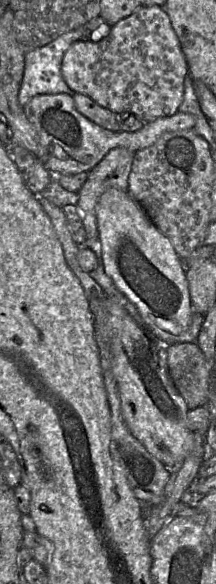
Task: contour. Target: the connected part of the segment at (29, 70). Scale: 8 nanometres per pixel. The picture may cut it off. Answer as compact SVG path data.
M77 28L24 54L24 72L18 95L20 104L25 105L37 94L67 93L74 96L75 91L64 80L61 68L65 51L80 39L80 28Z

